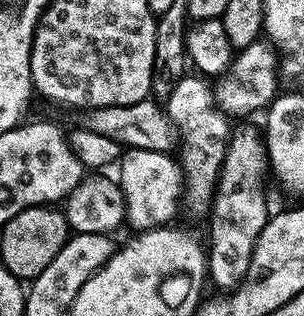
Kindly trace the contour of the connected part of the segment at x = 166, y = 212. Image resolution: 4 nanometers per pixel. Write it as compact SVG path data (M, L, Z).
M125 149L119 160L119 184L125 200L125 219L133 231L168 226L183 201L181 166L170 154L146 149Z

